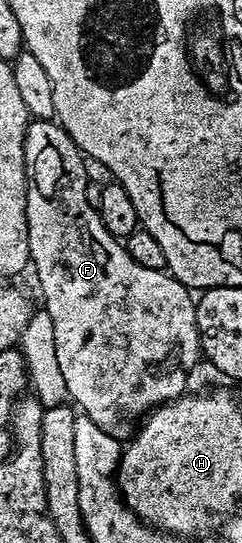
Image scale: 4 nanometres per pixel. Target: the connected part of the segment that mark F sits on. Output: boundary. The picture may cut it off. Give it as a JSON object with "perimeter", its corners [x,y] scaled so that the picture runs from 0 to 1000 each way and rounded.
{"perimeter":[[[116,223],[95,267],[95,293],[112,319],[112,433],[128,466],[124,488],[136,497],[145,490],[145,505],[161,510],[161,534],[178,540],[182,565],[174,564],[174,569],[190,576],[194,589],[219,597],[219,621],[236,632],[236,672],[252,676],[252,692],[269,692],[281,735],[322,750],[343,766],[364,768],[384,781],[409,783],[421,796],[496,810],[525,810],[554,801],[579,772],[649,750],[686,748],[694,740],[719,740],[727,733],[748,733],[777,724],[773,702],[789,696],[785,681],[818,667],[831,667],[822,606],[806,580],[810,551],[798,547],[793,536],[748,525],[690,497],[583,494],[583,486],[566,486],[566,479],[550,479],[550,471],[533,471],[521,451],[496,440],[463,435],[434,420],[434,413],[417,413],[405,385],[376,379],[360,366],[368,337],[339,302],[343,291],[347,282],[331,276],[326,267],[281,250],[240,223]]]}

